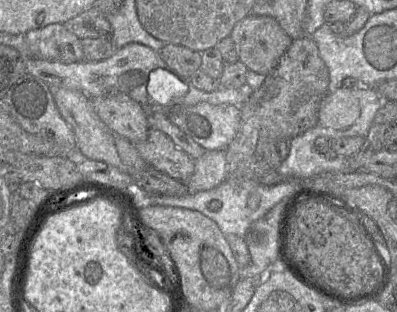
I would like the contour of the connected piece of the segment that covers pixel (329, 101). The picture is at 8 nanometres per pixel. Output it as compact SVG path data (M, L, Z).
M356 89L328 91L319 106L318 123L335 130L349 128L359 116L359 107Z

